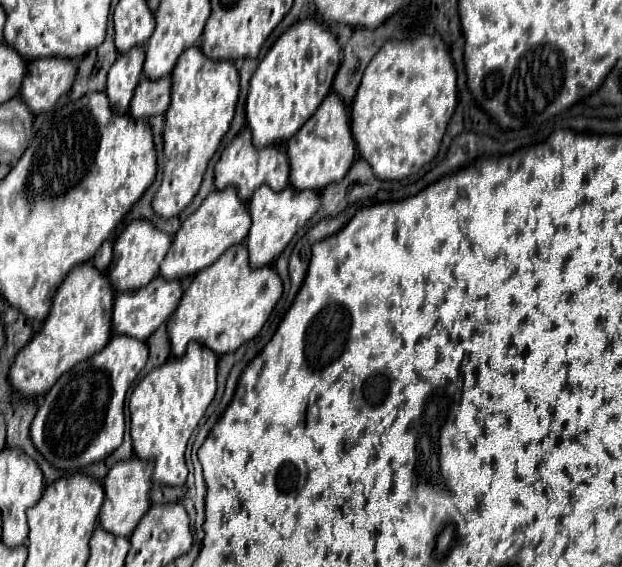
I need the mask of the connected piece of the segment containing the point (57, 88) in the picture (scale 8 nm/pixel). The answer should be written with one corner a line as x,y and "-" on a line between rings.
39,58
29,62
25,82
21,86
23,102
33,114
47,112
67,94
75,82
77,66
69,58

